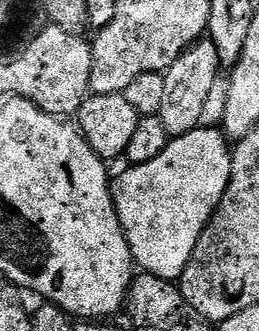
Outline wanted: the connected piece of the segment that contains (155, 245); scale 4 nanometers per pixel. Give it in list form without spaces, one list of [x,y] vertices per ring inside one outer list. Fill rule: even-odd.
[[[201,127],[181,137],[169,140],[166,151],[150,163],[125,168],[120,178],[111,182],[112,202],[118,215],[118,223],[126,235],[126,243],[132,252],[132,260],[143,272],[158,275],[167,281],[176,281],[186,271],[194,255],[194,247],[203,235],[212,216],[216,213],[222,195],[230,183],[233,146],[219,128]]]

